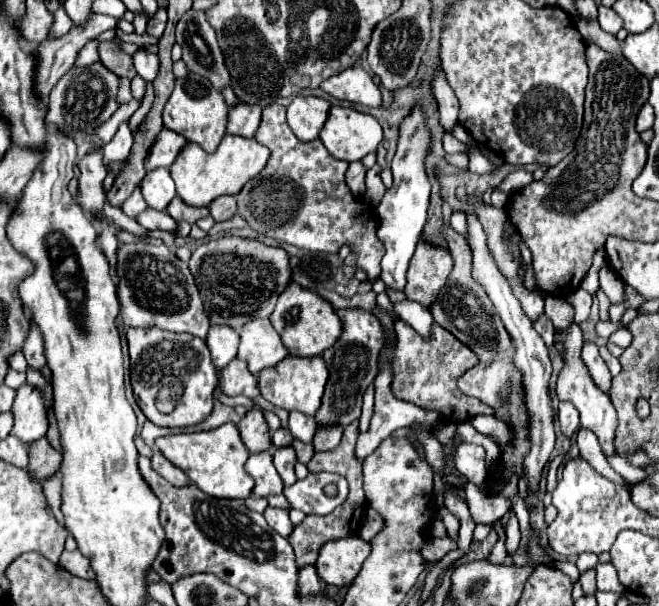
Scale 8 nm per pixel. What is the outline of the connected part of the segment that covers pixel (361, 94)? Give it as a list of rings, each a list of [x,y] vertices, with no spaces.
[[[350,67],[320,85],[322,91],[328,95],[340,99],[340,101],[350,101],[350,103],[360,103],[368,107],[380,107],[380,89],[372,83],[370,75],[362,67]]]

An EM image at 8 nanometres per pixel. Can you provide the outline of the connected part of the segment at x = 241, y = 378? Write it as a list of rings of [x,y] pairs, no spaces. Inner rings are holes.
[[[234,359],[220,371],[220,387],[226,395],[246,395],[250,399],[260,395],[258,379],[248,371],[246,361]]]

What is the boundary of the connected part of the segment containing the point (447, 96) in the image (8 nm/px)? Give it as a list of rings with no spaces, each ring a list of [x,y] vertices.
[[[438,71],[438,75],[434,77],[434,93],[440,107],[440,125],[446,133],[452,133],[458,125],[458,99],[442,71]]]

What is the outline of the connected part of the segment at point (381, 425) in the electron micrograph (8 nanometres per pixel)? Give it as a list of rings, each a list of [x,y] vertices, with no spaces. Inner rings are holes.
[[[386,327],[384,329],[384,347],[380,351],[380,373],[374,381],[374,393],[376,393],[376,405],[374,405],[374,417],[370,421],[370,429],[366,433],[360,433],[358,435],[358,443],[356,443],[356,455],[360,459],[364,459],[366,455],[370,455],[386,437],[390,437],[396,429],[400,427],[410,427],[414,423],[422,425],[424,429],[432,429],[438,421],[440,421],[440,415],[436,411],[420,411],[416,405],[408,403],[408,401],[400,401],[392,395],[390,391],[390,375],[392,375],[392,357],[394,357],[394,347],[396,347],[396,337],[392,331],[388,331]]]

